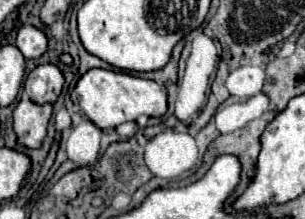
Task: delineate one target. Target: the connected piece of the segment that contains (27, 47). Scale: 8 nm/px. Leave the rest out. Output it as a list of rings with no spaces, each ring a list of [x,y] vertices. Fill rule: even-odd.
[[[22,26],[18,32],[18,38],[16,38],[16,48],[22,52],[22,56],[26,60],[36,60],[46,52],[48,40],[42,30],[38,30],[34,26]]]

